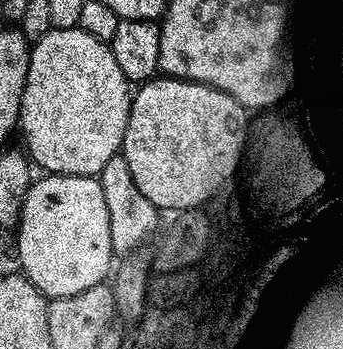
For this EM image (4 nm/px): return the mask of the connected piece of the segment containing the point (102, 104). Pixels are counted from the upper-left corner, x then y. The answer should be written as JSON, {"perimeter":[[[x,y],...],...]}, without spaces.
{"perimeter":[[[51,26],[35,39],[38,40],[35,43],[33,40],[29,48],[24,78],[18,92],[16,127],[17,130],[22,130],[22,139],[26,142],[25,154],[33,162],[35,159],[46,173],[76,175],[85,172],[89,163],[97,164],[107,154],[105,151],[110,143],[110,134],[113,133],[114,126],[115,131],[119,126],[128,99],[128,76],[120,69],[120,65],[116,65],[109,46],[99,36],[88,33],[79,26]]]}

